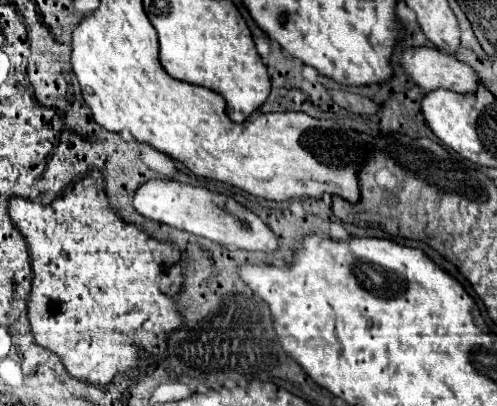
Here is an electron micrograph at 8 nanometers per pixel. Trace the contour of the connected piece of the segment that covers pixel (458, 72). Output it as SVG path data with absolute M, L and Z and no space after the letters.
M404 48L400 54L400 66L406 76L422 90L430 92L436 88L448 88L454 92L474 92L480 82L478 74L458 62L454 56L434 48Z

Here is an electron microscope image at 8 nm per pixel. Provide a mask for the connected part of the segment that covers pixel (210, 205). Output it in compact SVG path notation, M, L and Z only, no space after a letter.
M154 178L144 182L134 192L134 208L138 214L166 224L176 230L184 230L196 236L204 236L212 242L218 242L226 248L242 248L242 250L274 250L278 240L274 232L246 206L238 204L234 198L226 194L212 192L202 186L184 184L172 178Z

